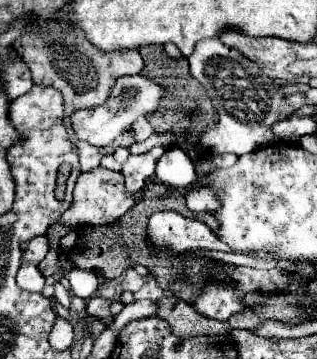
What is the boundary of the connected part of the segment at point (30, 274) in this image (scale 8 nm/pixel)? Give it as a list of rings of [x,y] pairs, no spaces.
[[[22,263],[20,269],[18,269],[18,275],[16,275],[16,283],[20,289],[26,289],[26,291],[40,291],[44,289],[44,275],[40,273],[38,265],[34,263]]]

